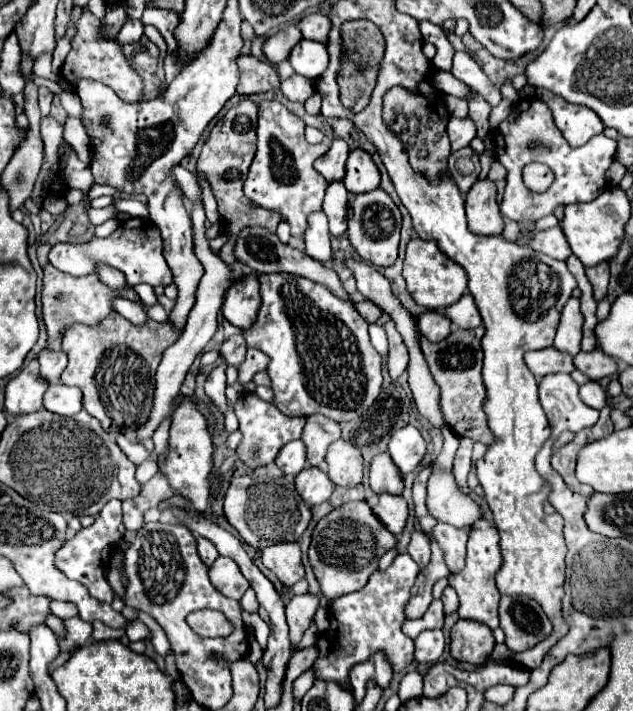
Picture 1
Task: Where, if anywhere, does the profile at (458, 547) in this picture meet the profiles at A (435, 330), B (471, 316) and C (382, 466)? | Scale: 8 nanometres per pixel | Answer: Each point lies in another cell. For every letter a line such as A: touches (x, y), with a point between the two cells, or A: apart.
A: apart
B: apart
C: apart

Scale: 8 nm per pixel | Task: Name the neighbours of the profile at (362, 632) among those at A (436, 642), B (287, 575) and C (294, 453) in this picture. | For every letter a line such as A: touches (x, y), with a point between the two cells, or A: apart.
A: touches (413, 651)
B: apart
C: apart

